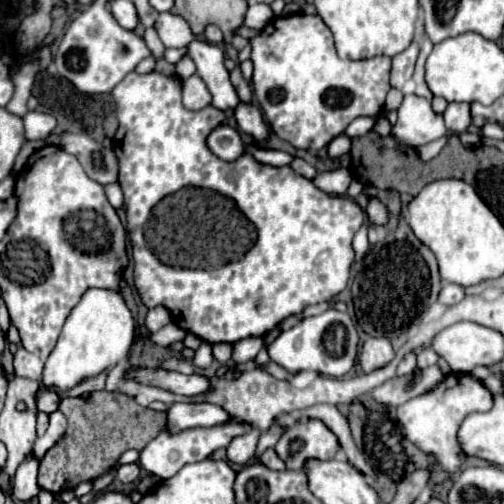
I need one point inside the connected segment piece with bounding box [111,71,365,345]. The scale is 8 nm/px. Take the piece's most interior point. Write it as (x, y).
(303, 256)

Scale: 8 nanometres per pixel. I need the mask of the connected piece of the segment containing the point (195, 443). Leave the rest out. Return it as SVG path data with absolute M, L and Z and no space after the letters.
M223 423L223 425L213 425L213 427L195 427L195 429L183 429L179 433L171 433L169 429L163 429L143 451L141 451L141 467L147 469L149 473L161 477L161 479L169 479L173 475L177 475L185 465L189 463L197 463L207 459L211 453L215 453L217 449L223 449L231 443L233 437L243 435L249 429L247 423Z

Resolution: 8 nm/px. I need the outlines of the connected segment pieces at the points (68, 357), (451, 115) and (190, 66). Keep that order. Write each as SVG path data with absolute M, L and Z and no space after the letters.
M87 289L67 317L59 341L49 359L45 361L41 383L55 385L65 391L85 377L103 373L109 365L127 357L133 335L135 323L123 295L117 289Z
M449 103L445 113L445 125L451 133L463 133L471 125L471 115L469 115L469 103Z
M185 55L185 61L177 63L177 75L181 79L187 79L187 77L195 75L195 63L193 63L193 59L189 55Z

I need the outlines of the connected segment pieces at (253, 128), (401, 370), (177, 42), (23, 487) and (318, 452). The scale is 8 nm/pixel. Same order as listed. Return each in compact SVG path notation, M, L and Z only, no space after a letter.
M239 103L235 107L235 119L237 119L237 125L241 131L253 135L257 141L263 141L267 139L269 135L269 129L267 129L267 123L263 121L263 115L261 115L261 109L257 105L251 105L251 103Z
M409 353L403 357L403 361L399 363L397 367L397 375L407 375L407 373L413 373L415 371L415 353Z
M159 13L155 29L165 47L185 47L195 39L189 23L181 15L173 13Z
M27 453L25 461L19 465L17 473L15 473L15 495L17 499L21 501L31 501L37 491L39 491L39 485L37 485L37 467L39 467L39 459L35 457L35 453Z
M301 419L287 427L275 445L287 469L301 469L305 459L333 459L339 449L335 433L319 419Z

